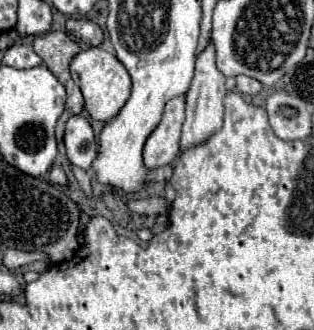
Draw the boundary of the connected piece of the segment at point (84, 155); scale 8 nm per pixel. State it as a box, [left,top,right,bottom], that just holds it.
[63,116,97,170]

